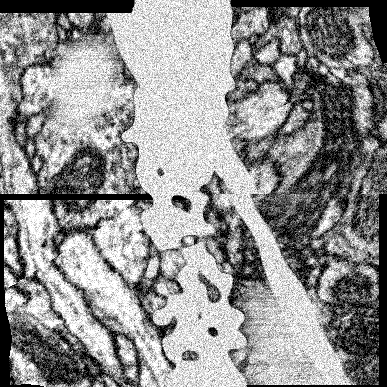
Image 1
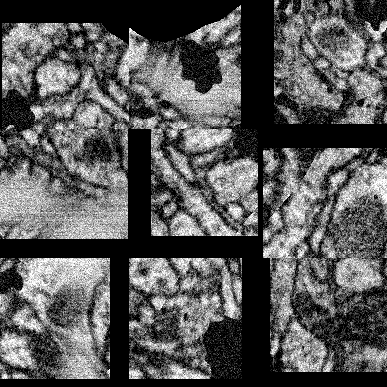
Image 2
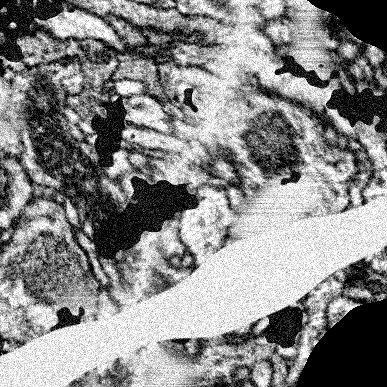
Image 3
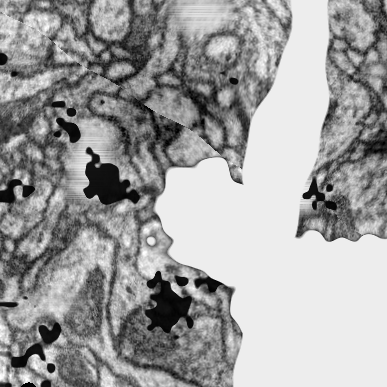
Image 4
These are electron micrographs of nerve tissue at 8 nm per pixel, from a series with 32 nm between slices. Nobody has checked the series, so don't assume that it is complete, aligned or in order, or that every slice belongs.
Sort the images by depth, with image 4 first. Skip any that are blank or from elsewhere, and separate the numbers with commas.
4, 2, 3, 1

